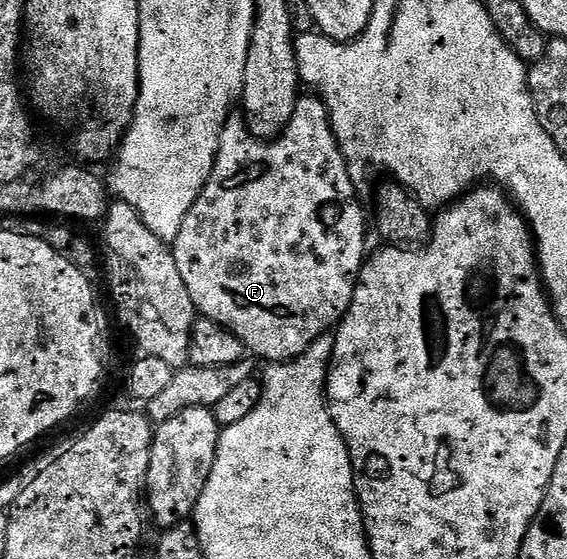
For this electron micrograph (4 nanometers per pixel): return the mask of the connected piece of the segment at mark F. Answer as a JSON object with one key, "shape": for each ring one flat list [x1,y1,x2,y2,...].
{"shape":[[316,96,298,97,297,107,283,133,272,140,255,137,245,119,241,116,230,116,225,121,225,127,219,140,219,148,215,156,215,164,211,168,211,176,203,188,203,192,195,200,191,212,183,220,179,228,179,236,171,244,175,264,179,268,179,276,183,276,185,294,193,301,198,315,204,316,210,322,225,330,230,330,245,346,250,355,258,354,266,358,266,363,292,362,294,358,307,352,317,340,330,333,344,318,353,303,353,293,357,287,357,277,367,261,365,254,365,210,357,199,357,186,349,175,350,159,341,151,341,145,333,131,329,119,329,109]]}

